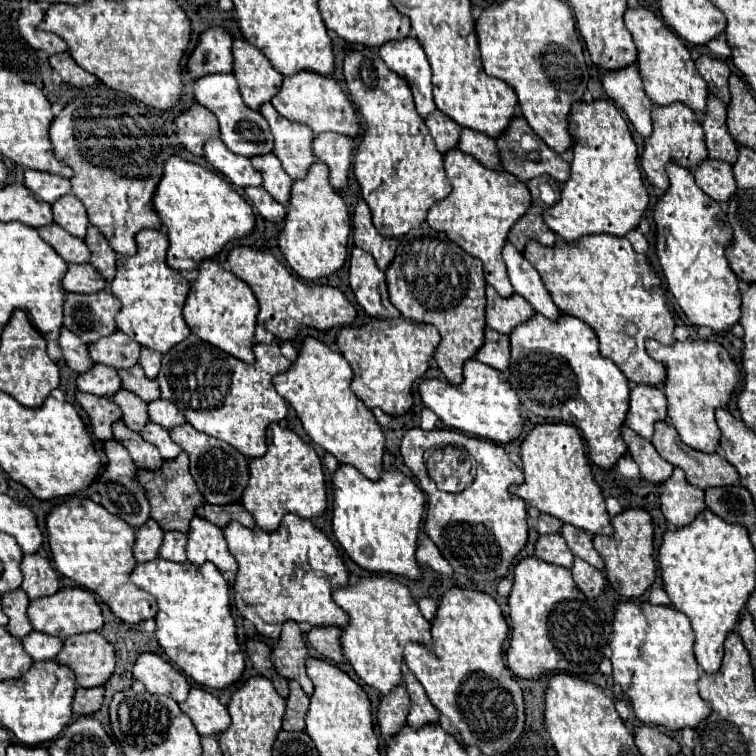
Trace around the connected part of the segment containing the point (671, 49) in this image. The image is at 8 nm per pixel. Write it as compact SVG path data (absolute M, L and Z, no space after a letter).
M645 7L627 9L625 25L637 45L637 51L639 51L637 67L639 67L645 91L651 97L651 101L655 105L669 105L669 103L679 101L687 105L689 109L693 109L695 113L705 113L707 97L709 97L707 83L697 73L687 45L683 45L683 41L671 29L667 29L665 23L653 11Z

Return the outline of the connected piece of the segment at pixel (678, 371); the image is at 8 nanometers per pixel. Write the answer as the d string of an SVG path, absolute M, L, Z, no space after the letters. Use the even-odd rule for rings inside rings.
M647 341L647 353L655 361L667 365L665 397L669 403L669 423L677 429L681 441L697 451L715 453L719 447L721 431L715 421L715 411L727 407L739 383L739 367L733 363L723 345L713 341L677 341L673 345L661 345Z

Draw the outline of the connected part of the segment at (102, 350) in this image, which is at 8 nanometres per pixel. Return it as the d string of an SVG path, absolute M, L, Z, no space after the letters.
M117 331L89 345L89 353L95 363L103 363L115 369L129 369L139 361L141 345L133 341L129 335Z

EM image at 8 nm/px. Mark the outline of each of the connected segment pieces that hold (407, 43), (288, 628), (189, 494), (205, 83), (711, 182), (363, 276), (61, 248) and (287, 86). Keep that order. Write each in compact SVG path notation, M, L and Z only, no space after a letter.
M399 39L399 41L389 41L379 47L379 57L385 61L385 65L401 75L415 99L415 107L423 119L427 119L437 107L433 101L433 83L431 83L431 67L425 57L423 47L413 39Z
M287 621L283 625L283 633L273 647L273 665L279 675L287 679L295 679L305 693L313 695L313 683L309 681L305 661L309 657L307 643L297 623Z
M179 453L177 459L165 461L161 469L157 471L145 471L139 469L139 481L147 493L147 499L151 503L151 517L161 525L165 531L189 531L189 521L195 517L197 505L205 505L205 499L201 491L197 489L191 473L189 473L189 457L187 453Z
M217 73L217 75L207 75L207 77L197 79L195 81L195 99L219 119L221 141L229 147L229 151L249 157L249 159L273 151L273 135L271 135L267 121L263 119L259 111L249 109L241 101L241 95L237 93L237 79L231 73L227 75Z
M707 159L703 161L697 171L693 169L695 181L697 185L717 203L729 201L729 197L737 191L735 185L735 177L733 177L733 169L729 163L725 161L715 161L715 159Z
M359 247L351 253L349 283L367 315L377 319L395 319L401 315L389 301L385 273L375 265L373 257Z
M57 223L37 229L45 243L49 243L67 263L89 263L89 249L83 239L65 233Z
M309 71L289 75L283 79L283 87L273 97L271 103L285 119L303 123L303 125L311 127L313 133L331 131L331 133L341 133L347 137L359 137L359 133L361 133L361 121L359 121L355 107L351 105L347 95L341 91L341 87L331 77L321 77L321 75L309 73Z

